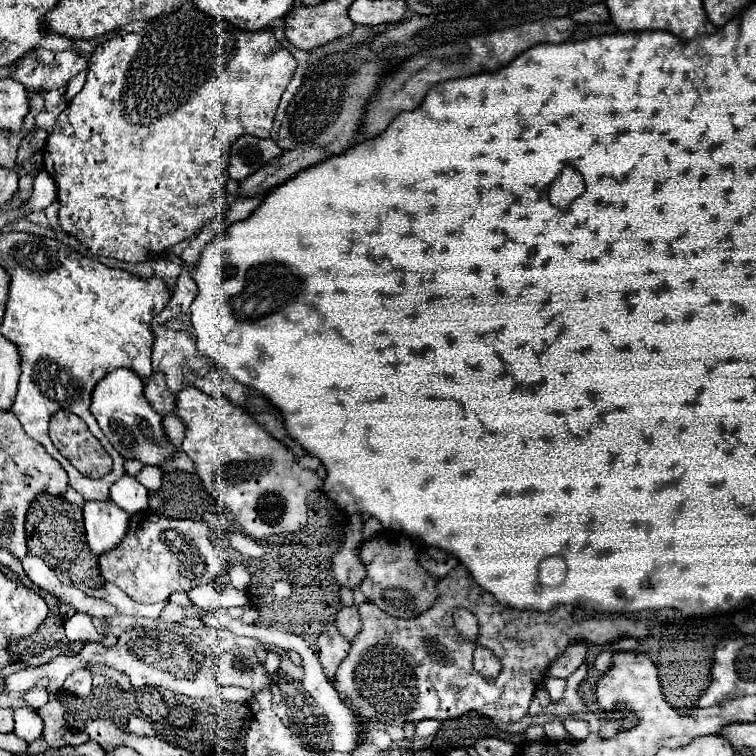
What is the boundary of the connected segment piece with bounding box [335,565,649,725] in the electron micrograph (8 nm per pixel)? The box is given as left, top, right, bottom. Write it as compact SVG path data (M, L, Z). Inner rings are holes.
M457 565L447 577L441 579L439 583L441 597L439 601L421 613L415 619L407 621L391 621L391 615L377 609L377 605L371 603L361 603L359 613L363 621L363 629L359 635L353 639L353 647L347 653L345 661L339 667L339 673L335 675L335 687L339 693L343 693L347 699L359 707L359 715L367 715L367 719L375 723L385 723L385 725L403 725L407 721L423 721L423 719L451 719L459 717L465 711L479 711L493 721L519 721L521 717L527 715L533 691L537 683L545 677L545 671L553 659L557 659L565 647L573 641L591 641L599 645L611 645L617 641L617 637L635 637L635 639L647 639L649 637L649 627L641 621L633 621L625 615L619 615L619 631L617 631L617 615L593 615L585 617L581 621L575 621L571 613L563 605L557 605L553 611L517 611L509 605L499 603L491 593L481 589L471 573L463 567ZM455 607L465 607L469 611L475 611L477 621L479 621L479 635L475 641L467 641L459 635L459 631L453 625L453 609ZM475 647L487 647L491 649L499 661L501 661L501 671L495 679L485 679L481 673L473 669L473 651Z

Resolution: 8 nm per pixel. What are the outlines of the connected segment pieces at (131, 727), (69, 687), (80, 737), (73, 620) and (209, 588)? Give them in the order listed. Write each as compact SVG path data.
M132 715L129 718L127 729L130 733L137 734L139 736L153 737L157 735L157 732L150 721L135 715Z
M87 669L73 671L65 679L63 689L69 691L69 693L73 693L73 695L77 695L77 697L87 697L91 693L91 673Z
M68 729L64 733L63 739L70 746L79 746L88 741L88 735L84 731Z
M76 613L65 621L64 630L68 640L71 642L80 641L84 644L98 642L100 645L105 645L105 647L109 648L113 646L115 637L99 634L93 627L91 620L91 617L85 613Z
M207 583L207 585L193 587L193 591L189 591L187 595L195 607L201 607L205 611L249 605L249 597L245 597L247 595L245 591L239 591L223 583Z

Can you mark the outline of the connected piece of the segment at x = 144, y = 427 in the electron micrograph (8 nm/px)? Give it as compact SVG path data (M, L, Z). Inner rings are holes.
M111 371L111 375L107 375L107 379L103 379L93 391L91 413L95 415L103 435L125 459L137 459L145 465L161 467L163 463L173 459L179 449L165 435L161 423L163 417L149 405L143 389L143 381L133 371Z

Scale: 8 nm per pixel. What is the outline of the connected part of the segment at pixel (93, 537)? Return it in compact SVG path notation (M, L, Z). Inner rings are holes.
M85 501L83 523L91 551L101 555L103 551L109 551L121 543L123 535L127 533L129 515L113 501Z

